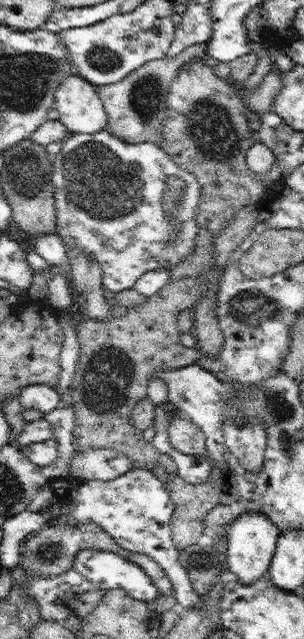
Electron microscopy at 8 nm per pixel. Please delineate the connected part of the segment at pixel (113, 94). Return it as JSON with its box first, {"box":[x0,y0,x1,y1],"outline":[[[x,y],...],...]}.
{"box":[99,43,207,146],"outline":[[[207,43],[192,44],[175,57],[148,61],[140,68],[129,72],[121,81],[99,86],[99,97],[108,117],[106,129],[130,144],[153,142],[161,146],[170,85],[178,76],[183,64],[192,60],[203,60],[206,52]]]}

